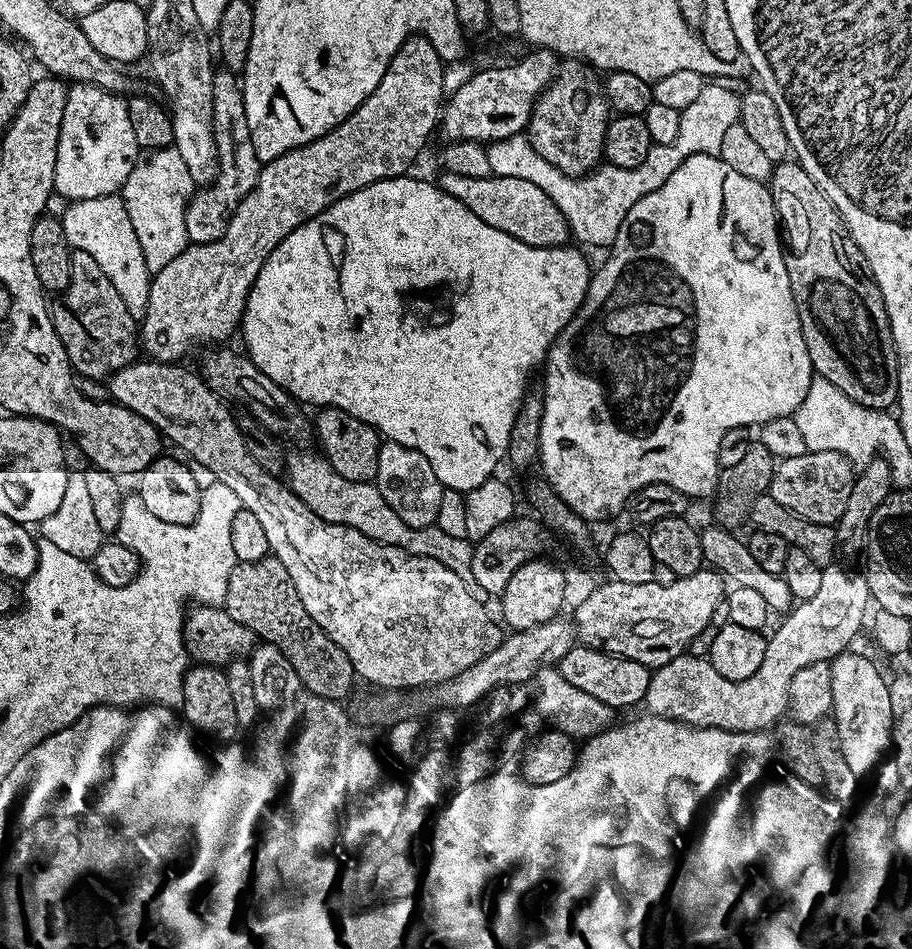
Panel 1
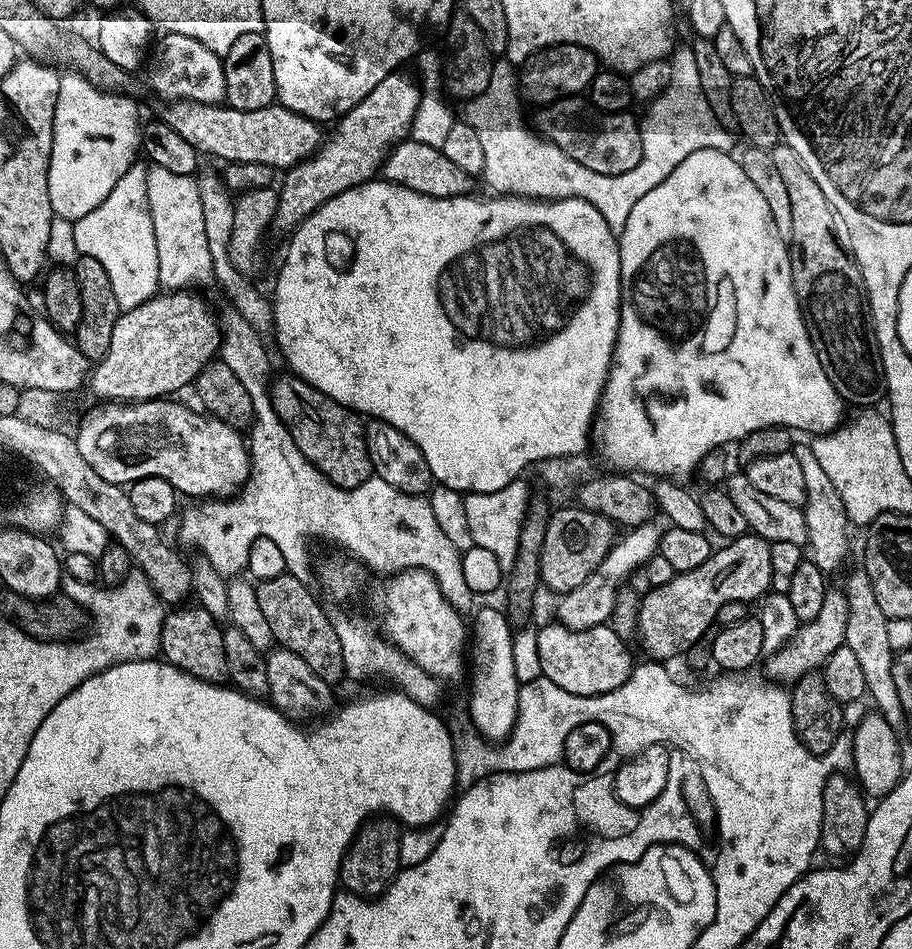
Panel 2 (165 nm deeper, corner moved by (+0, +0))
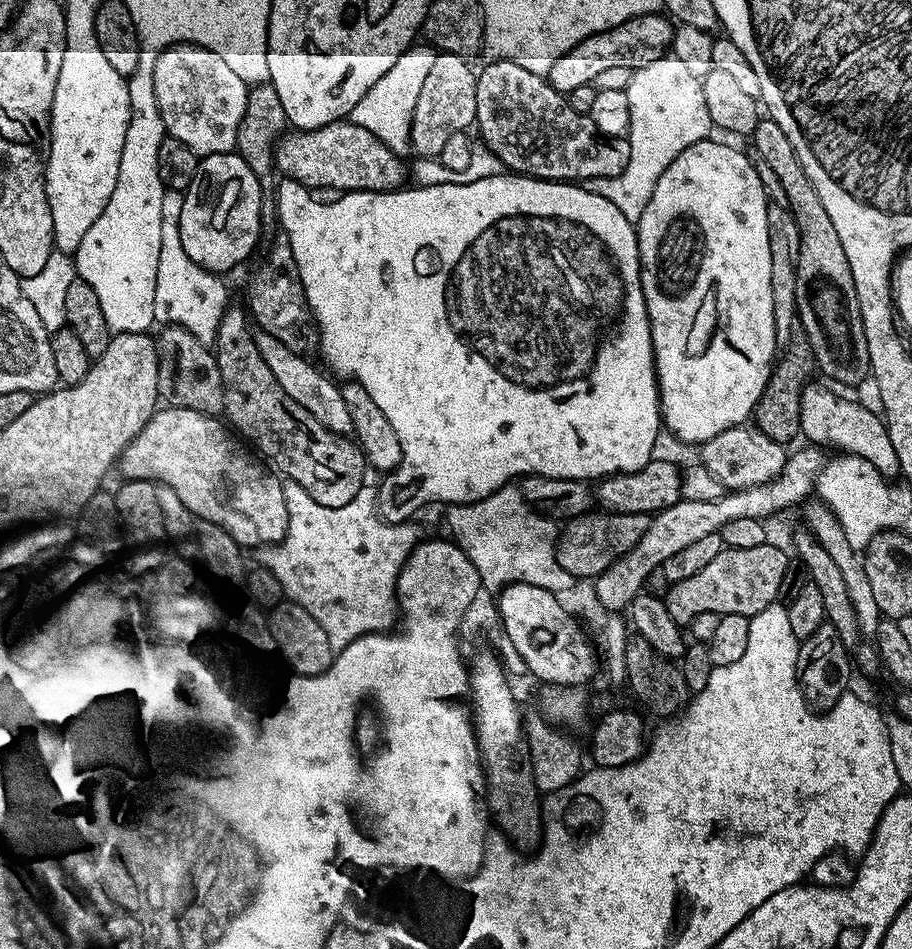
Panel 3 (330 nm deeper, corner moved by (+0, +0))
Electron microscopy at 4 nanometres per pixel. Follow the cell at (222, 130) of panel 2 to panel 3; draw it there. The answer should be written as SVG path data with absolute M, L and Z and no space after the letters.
M351 119L335 120L333 124L318 126L314 130L288 130L276 141L276 166L287 179L297 180L309 190L337 188L337 193L346 192L394 192L406 184L406 164L401 157L386 146L370 130L353 124Z

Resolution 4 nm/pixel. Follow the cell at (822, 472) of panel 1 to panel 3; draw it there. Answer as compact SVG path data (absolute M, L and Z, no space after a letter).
M754 426L722 430L722 434L707 440L699 452L704 468L710 470L710 474L714 474L714 478L718 478L718 482L730 490L770 482L782 471L789 457L785 445L774 442L774 438L766 438L766 434Z

